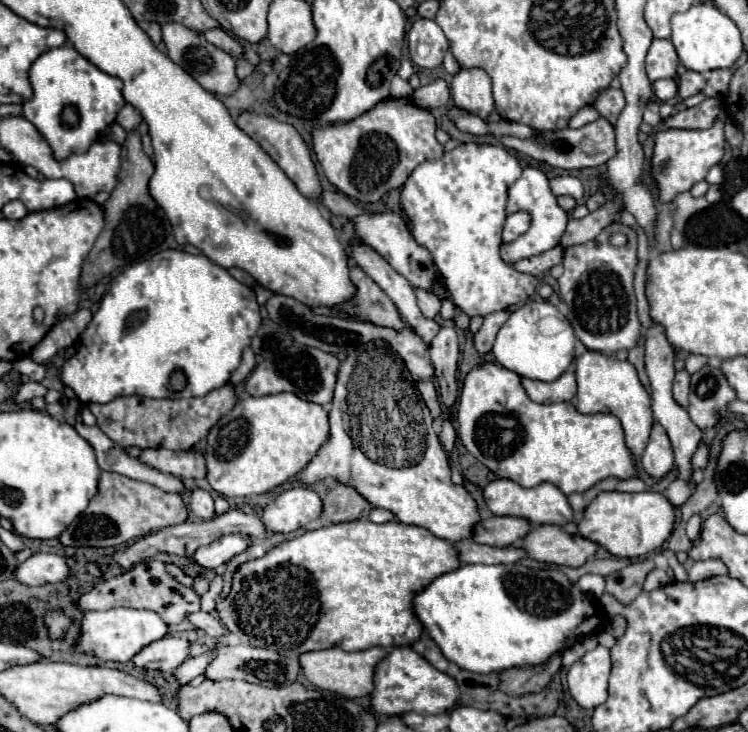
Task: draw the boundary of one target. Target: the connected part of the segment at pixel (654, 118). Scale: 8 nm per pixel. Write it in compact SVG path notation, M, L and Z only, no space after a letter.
M649 102L647 108L645 108L645 114L643 114L643 122L651 124L651 126L657 126L661 122L661 116L659 116L659 102Z

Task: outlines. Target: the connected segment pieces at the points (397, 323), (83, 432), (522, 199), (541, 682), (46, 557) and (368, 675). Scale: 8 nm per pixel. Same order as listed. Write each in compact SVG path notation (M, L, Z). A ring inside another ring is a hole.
M359 266L351 268L351 280L357 286L357 294L353 300L333 308L349 314L357 314L359 318L367 318L373 324L379 326L393 326L393 328L403 328L403 320L397 312L397 306L385 296L385 292L365 274Z
M77 422L75 430L79 432L79 436L83 436L93 446L97 464L101 470L117 472L117 474L123 474L133 480L143 480L143 482L155 484L157 488L161 488L165 492L181 492L183 490L183 482L177 476L163 474L155 468L141 464L137 458L127 456L123 452L123 448L113 444L97 426L85 426L83 422Z
M527 166L521 174L521 178L517 182L513 182L509 186L509 200L507 200L507 214L511 212L519 212L519 210L527 210L531 214L531 228L529 232L525 234L529 240L523 244L523 240L519 238L519 244L517 248L509 246L509 244L501 244L501 258L507 262L507 264L513 264L521 258L529 258L529 256L535 256L535 254L541 254L541 252L547 252L551 248L555 248L565 232L565 226L567 226L567 220L569 220L569 214L557 204L557 196L551 192L551 186L549 186L549 178L535 166Z
M561 652L551 654L551 658L545 664L539 666L519 666L509 668L501 672L501 688L505 692L527 694L527 692L539 692L541 688L549 686L551 676L561 668Z
M35 552L25 562L17 564L13 576L27 586L41 586L47 582L61 582L69 574L65 560L57 554Z
M329 648L321 652L301 654L299 664L301 664L303 676L315 688L337 692L339 696L345 696L345 698L359 698L359 696L367 696L373 690L373 668L385 656L387 656L385 648L367 648L359 652L345 652L341 648Z

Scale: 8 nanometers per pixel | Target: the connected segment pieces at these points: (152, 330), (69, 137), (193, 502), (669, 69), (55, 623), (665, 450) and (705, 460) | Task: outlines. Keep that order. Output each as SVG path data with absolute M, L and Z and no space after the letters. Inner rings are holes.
M165 250L157 258L125 268L111 282L111 288L101 298L99 310L79 336L77 352L65 360L61 380L73 388L83 404L107 404L119 396L149 396L149 398L193 398L223 386L231 372L241 362L241 352L251 344L253 332L261 324L259 306L251 288L237 282L225 268L213 264L203 254L187 254L181 250ZM181 368L187 374L187 388L171 394L167 390L169 374Z
M69 44L41 54L29 68L29 82L33 86L33 98L23 102L23 116L45 136L45 140L53 148L53 154L59 160L63 160L71 152L85 152L89 148L89 144L99 140L97 132L103 132L115 120L117 112L125 106L125 100L121 94L121 90L123 90L121 80L101 72L97 66L93 66L89 60L85 60Z
M193 488L191 490L191 500L189 500L189 510L201 520L211 520L215 516L211 494L207 490Z
M653 40L647 52L647 76L651 82L659 78L675 78L677 76L677 52L671 40Z
M49 612L49 616L45 616L45 622L47 622L47 628L49 628L49 634L53 638L59 638L65 634L65 630L69 628L71 620L63 614L63 612Z
M655 422L647 450L643 452L643 458L641 458L641 466L651 478L663 478L671 470L671 464L673 464L671 440L665 428L661 428L661 424Z
M701 444L701 446L697 448L691 464L693 464L693 468L705 468L705 466L709 464L709 446Z

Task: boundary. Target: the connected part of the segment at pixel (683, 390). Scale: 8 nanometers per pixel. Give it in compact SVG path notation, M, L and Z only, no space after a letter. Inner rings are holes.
M685 370L675 374L675 380L673 380L673 398L683 408L689 406L689 382L691 382L691 376Z

